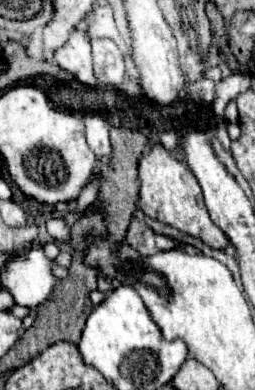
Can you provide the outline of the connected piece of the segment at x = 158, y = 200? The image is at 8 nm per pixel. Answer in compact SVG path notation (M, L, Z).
M157 144L147 154L143 154L139 162L139 180L141 180L139 208L145 212L145 216L169 224L171 228L177 228L183 234L195 236L215 250L225 250L229 246L225 234L209 218L209 212L203 204L199 182L181 160L171 156L171 152L167 152Z

